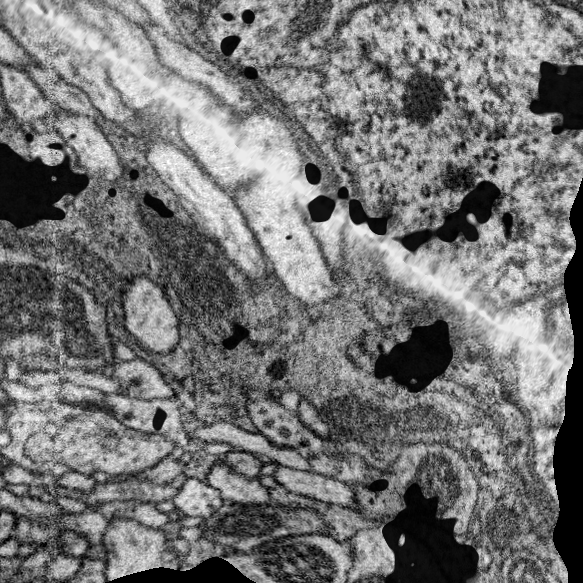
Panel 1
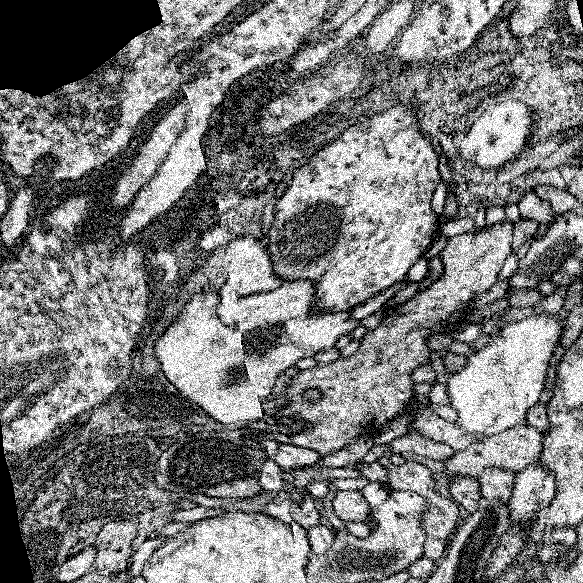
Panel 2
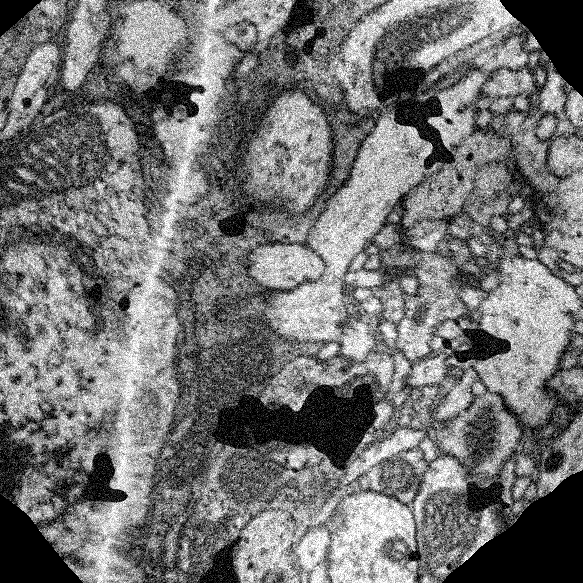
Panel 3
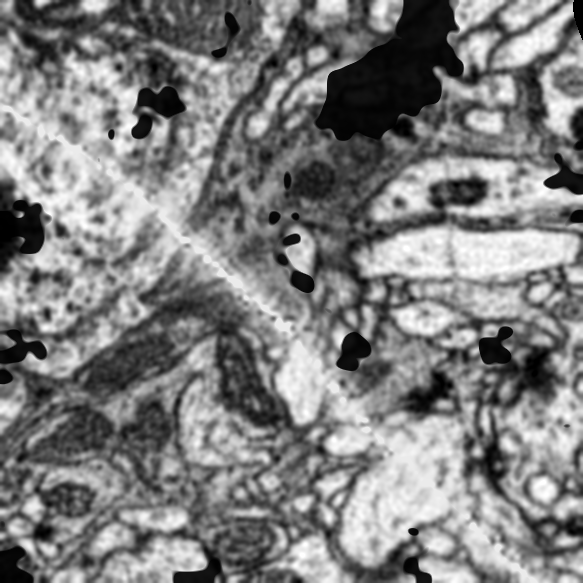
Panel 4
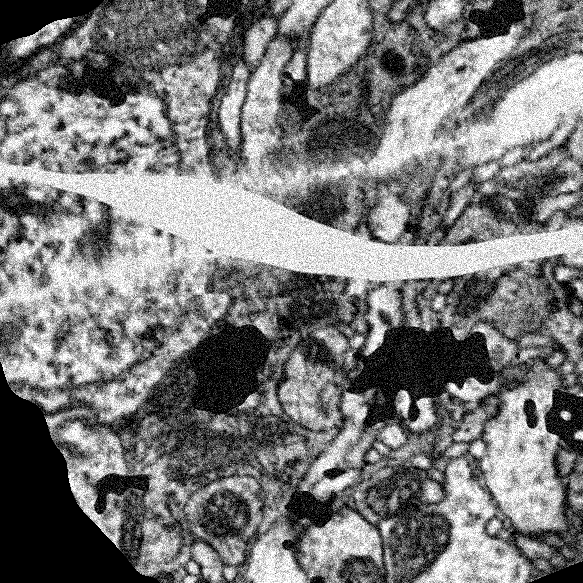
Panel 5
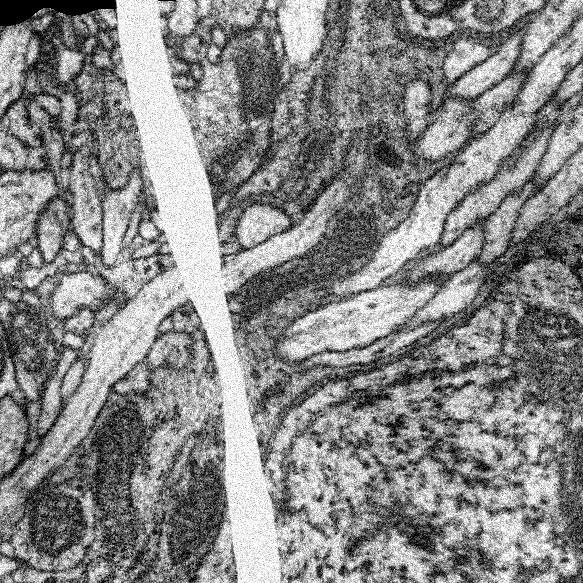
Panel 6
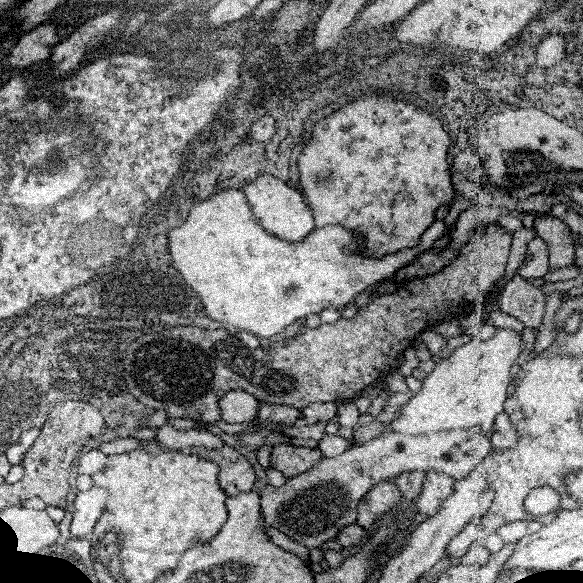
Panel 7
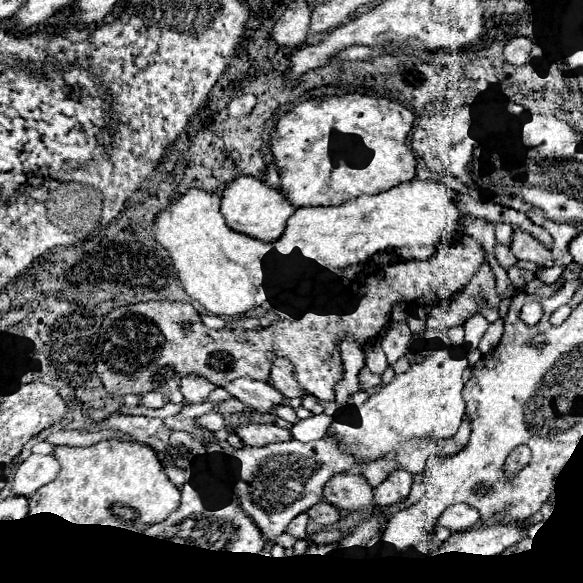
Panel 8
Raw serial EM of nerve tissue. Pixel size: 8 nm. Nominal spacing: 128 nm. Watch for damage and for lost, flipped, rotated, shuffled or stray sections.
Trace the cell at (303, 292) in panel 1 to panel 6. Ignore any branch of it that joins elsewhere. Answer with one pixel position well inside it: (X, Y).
(337, 326)

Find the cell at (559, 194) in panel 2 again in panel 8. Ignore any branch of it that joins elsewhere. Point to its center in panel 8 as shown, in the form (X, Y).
(563, 235)

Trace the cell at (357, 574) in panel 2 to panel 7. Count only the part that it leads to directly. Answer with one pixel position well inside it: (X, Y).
(312, 509)

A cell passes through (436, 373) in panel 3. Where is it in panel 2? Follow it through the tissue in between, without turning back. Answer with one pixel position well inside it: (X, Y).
(293, 457)

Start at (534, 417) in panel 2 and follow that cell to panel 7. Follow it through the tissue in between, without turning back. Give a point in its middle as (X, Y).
(505, 436)

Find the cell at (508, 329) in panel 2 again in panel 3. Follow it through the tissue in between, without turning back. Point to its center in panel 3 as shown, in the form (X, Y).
(530, 325)

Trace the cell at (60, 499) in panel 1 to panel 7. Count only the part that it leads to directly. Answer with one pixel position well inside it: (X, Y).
(384, 499)

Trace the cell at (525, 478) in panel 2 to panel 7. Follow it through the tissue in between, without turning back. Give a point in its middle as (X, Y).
(472, 497)

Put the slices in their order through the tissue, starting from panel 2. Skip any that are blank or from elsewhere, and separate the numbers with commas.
2, 7, 8, 3, 4, 5, 6, 1

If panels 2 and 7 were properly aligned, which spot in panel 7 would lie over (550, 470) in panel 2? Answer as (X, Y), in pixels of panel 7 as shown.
(494, 467)

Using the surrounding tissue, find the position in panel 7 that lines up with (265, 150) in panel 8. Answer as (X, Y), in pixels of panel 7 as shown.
(305, 167)

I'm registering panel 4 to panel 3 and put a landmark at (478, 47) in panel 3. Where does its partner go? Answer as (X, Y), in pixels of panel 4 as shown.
(567, 230)

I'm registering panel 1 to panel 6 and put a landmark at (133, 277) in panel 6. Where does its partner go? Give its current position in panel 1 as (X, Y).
(217, 405)

